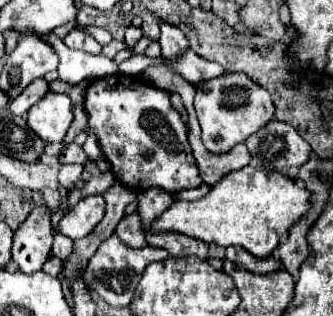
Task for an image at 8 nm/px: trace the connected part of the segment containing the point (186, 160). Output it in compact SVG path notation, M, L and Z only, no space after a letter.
M117 73L89 85L85 111L89 113L91 131L97 133L99 147L109 161L113 175L121 183L141 191L157 185L171 195L203 183L187 141L187 127L173 109L169 91L157 89L143 79Z

